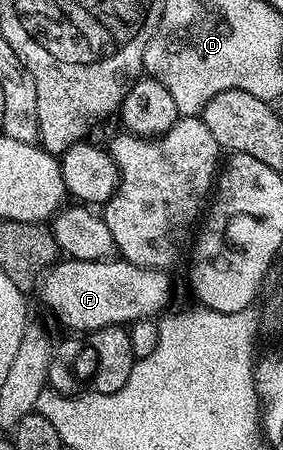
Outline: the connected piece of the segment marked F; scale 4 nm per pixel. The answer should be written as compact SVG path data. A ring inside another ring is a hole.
M59 261L54 264L55 271L48 270L41 286L38 288L43 303L67 327L113 327L120 321L134 321L150 316L151 311L162 312L167 298L171 295L171 283L168 276L162 272L144 271L136 269L132 263L126 261L100 261L97 263L81 263L78 261Z

